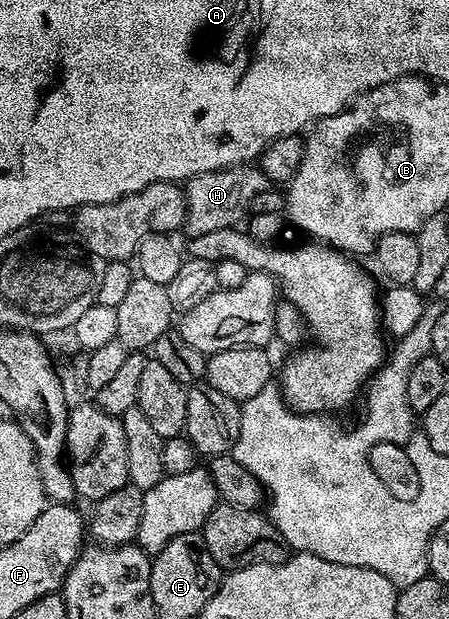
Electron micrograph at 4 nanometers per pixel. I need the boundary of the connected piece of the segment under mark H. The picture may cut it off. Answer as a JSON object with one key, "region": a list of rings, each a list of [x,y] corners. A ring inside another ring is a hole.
{"region":[[[253,164],[230,166],[214,173],[199,174],[187,180],[185,199],[187,216],[184,219],[183,232],[187,238],[200,237],[214,233],[217,229],[237,226],[251,210],[254,197],[271,188],[271,183],[259,167]]]}

